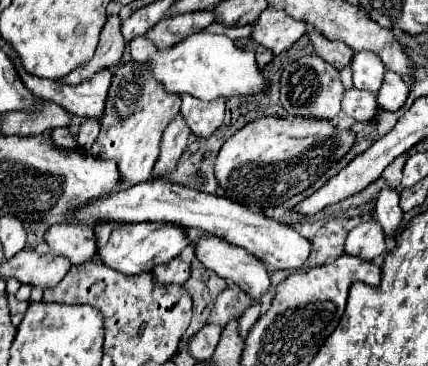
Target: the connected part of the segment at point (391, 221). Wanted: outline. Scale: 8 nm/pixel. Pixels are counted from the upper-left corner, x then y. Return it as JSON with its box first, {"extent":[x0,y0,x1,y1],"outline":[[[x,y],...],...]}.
{"extent":[376,188,404,236],"outline":[[[384,188],[376,200],[376,220],[386,236],[398,236],[402,214],[404,212],[398,204],[398,192],[392,188]]]}

